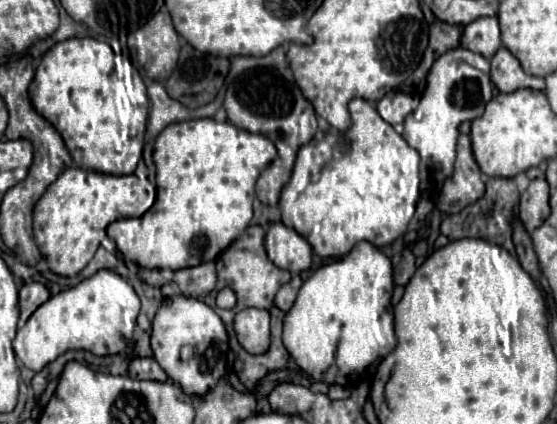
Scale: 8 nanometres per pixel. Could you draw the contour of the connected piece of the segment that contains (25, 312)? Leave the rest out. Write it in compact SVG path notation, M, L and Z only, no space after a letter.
M30 283L20 289L20 321L18 327L22 327L28 318L50 299L50 291L42 283Z

